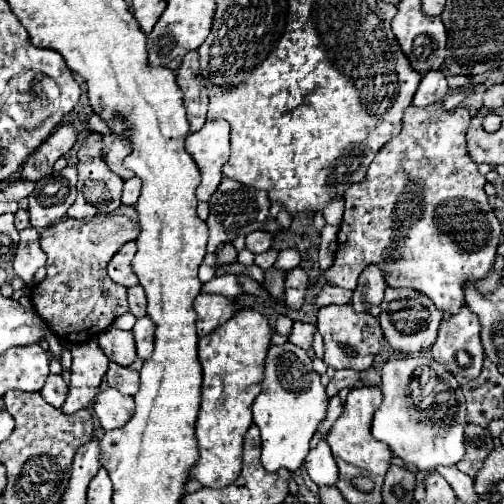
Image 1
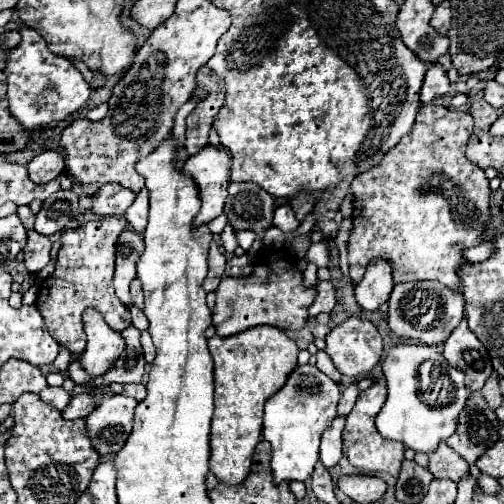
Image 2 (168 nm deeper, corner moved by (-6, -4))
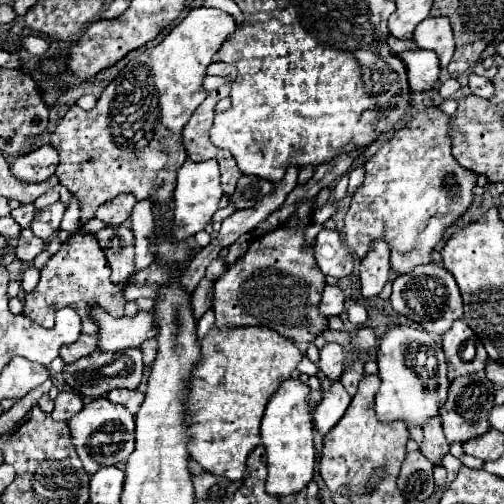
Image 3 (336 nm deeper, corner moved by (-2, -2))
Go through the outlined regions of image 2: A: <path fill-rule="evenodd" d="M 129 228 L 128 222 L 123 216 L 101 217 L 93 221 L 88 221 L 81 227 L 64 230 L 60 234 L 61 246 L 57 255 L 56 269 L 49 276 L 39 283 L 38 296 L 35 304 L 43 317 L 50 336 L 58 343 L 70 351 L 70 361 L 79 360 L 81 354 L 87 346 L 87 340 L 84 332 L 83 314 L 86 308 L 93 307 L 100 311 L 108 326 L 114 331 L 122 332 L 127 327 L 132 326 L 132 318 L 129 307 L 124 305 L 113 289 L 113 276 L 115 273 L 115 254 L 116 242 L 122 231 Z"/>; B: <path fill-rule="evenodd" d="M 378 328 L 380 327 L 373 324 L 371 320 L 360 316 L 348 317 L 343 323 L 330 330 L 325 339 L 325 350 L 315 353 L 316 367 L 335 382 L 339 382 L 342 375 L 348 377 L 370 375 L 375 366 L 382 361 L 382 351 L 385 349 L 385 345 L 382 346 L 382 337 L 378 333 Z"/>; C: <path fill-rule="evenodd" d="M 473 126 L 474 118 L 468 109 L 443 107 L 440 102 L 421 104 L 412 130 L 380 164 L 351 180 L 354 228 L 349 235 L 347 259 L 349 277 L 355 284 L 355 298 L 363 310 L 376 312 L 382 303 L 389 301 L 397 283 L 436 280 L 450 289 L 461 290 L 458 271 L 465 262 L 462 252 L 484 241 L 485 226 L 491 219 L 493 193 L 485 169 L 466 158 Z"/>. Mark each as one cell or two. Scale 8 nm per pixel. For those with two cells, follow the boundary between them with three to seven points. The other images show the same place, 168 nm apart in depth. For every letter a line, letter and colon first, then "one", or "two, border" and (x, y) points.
A: one
B: two, border (325, 349), (333, 365), (342, 374)
C: two, border (395, 283), (392, 280), (389, 263), (377, 256), (369, 261), (361, 279), (355, 284)

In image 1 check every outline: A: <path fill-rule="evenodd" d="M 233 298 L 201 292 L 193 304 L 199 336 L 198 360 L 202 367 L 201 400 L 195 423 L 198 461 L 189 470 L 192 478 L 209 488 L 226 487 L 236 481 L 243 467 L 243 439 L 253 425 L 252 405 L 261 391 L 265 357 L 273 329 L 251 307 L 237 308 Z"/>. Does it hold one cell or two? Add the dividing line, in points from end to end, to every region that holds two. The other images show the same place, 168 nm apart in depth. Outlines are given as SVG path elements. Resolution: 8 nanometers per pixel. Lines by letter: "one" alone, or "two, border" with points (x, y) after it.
A: two, border (237, 308), (222, 324), (219, 324), (199, 338)

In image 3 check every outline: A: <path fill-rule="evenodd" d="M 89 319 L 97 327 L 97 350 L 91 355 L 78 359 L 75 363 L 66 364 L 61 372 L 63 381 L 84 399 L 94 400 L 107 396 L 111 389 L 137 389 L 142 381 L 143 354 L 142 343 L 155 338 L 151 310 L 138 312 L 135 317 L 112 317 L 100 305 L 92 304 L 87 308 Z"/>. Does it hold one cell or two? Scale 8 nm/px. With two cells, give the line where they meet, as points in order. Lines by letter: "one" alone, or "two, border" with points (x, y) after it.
A: two, border (138, 348), (124, 348), (114, 353), (96, 350)

